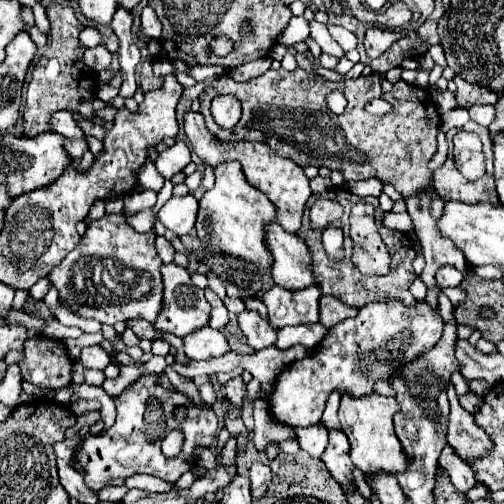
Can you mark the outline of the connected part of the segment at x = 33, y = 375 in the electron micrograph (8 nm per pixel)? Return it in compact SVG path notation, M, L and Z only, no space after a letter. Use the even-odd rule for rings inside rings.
M38 338L24 342L24 358L18 362L22 378L40 388L64 388L72 382L72 358L66 348L56 342L52 350L42 350Z

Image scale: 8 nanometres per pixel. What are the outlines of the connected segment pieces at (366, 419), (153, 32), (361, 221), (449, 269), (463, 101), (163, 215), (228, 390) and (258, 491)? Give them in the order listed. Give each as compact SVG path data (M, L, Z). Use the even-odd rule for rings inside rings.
M348 392L342 394L338 418L342 424L342 432L350 440L350 460L364 474L374 474L380 470L388 474L398 474L406 470L406 454L402 452L402 446L394 434L392 424L392 416L396 412L398 412L396 398L380 396L376 392L370 392L366 396L350 396Z
M144 8L140 19L141 31L145 36L159 38L162 35L162 24L152 8Z
M354 204L350 212L350 238L354 244L352 262L362 274L386 274L390 270L390 254L382 246L370 204Z
M442 266L436 272L436 284L440 288L458 288L464 280L464 274L458 272L454 266Z
M460 76L454 78L454 84L458 86L456 98L458 98L458 106L462 106L462 108L472 108L476 104L490 104L490 106L494 106L498 102L498 94L494 94L488 88L470 84L470 82L462 80Z
M192 194L172 196L158 212L158 220L176 236L184 236L194 228L198 200Z
M232 378L230 382L226 382L224 386L224 394L226 398L232 402L234 408L242 408L242 402L244 402L244 394L246 394L246 384L242 382L242 378Z
M254 462L250 466L250 482L252 482L250 492L252 492L254 500L260 500L266 494L266 488L270 486L270 478L272 478L272 472L270 472L268 464Z

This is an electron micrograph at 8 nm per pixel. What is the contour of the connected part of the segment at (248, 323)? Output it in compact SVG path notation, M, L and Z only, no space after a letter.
M244 310L238 314L238 328L244 336L244 342L252 350L262 350L268 346L274 346L276 330L254 310Z

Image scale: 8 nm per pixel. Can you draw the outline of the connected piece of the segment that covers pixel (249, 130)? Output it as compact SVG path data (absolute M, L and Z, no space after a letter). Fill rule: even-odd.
M282 68L278 70L268 70L258 78L246 80L246 82L236 82L230 78L228 74L224 74L215 79L212 84L206 86L206 90L200 94L200 114L206 118L206 124L210 126L210 130L224 140L258 140L258 142L266 142L270 148L274 148L276 154L284 156L284 158L292 158L298 166L326 166L330 170L338 170L346 182L352 180L366 180L366 178L378 178L382 184L392 184L404 198L412 196L418 190L424 190L430 186L432 174L428 170L428 164L432 160L432 156L436 154L436 134L438 134L438 122L440 116L436 110L432 110L430 106L434 106L432 96L428 94L428 90L422 90L418 86L410 86L406 82L396 82L394 88L384 94L384 98L392 104L392 110L386 116L374 116L366 112L366 102L372 98L382 96L380 92L380 76L370 74L370 76L360 76L356 80L344 78L344 80L336 80L330 82L320 74L306 72L302 68L296 68L294 72L286 72ZM330 88L338 88L346 94L348 98L348 106L344 110L342 116L334 116L328 108L326 108L326 94L330 92ZM228 95L234 96L240 100L242 104L242 118L240 122L234 126L232 132L222 132L214 122L212 122L212 114L210 114L210 102L214 96Z

